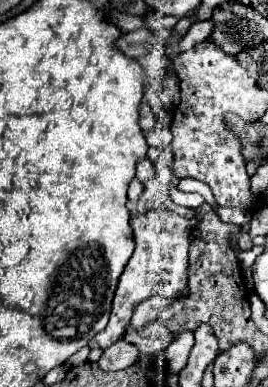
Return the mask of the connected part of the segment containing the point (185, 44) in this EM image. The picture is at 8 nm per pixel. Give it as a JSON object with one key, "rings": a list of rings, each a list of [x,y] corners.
{"rings":[[[207,19],[207,21],[193,23],[193,25],[189,27],[187,35],[185,35],[177,45],[169,47],[169,49],[167,49],[167,53],[169,53],[169,55],[173,55],[173,53],[179,53],[179,51],[187,51],[187,49],[191,49],[195,43],[201,43],[203,39],[207,39],[207,35],[209,35],[209,33],[213,33],[211,29],[213,29],[213,23],[211,23],[209,19]]]}

